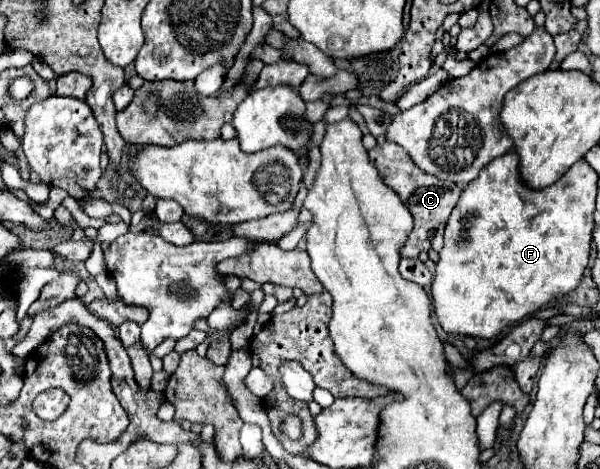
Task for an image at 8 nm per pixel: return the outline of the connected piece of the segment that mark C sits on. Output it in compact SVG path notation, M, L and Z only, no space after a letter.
M392 141L378 143L374 149L368 151L368 155L376 163L376 167L378 167L380 175L384 177L384 181L400 195L402 203L414 215L414 231L410 233L410 239L404 245L400 255L408 257L408 259L418 259L418 255L422 251L426 251L426 253L430 251L432 233L438 231L438 227L448 221L450 211L458 203L458 197L460 197L462 189L458 185L454 185L452 181L442 181L438 177L430 177L428 173L422 173L422 169L418 169L414 165L414 161L410 161L410 155L400 145L392 145Z

